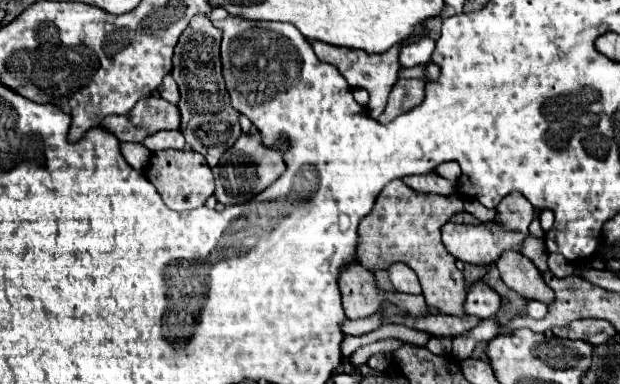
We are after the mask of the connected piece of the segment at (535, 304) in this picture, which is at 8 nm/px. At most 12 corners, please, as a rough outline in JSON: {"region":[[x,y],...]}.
{"region":[[528,301],[526,309],[532,319],[544,319],[548,307],[540,301]]}

